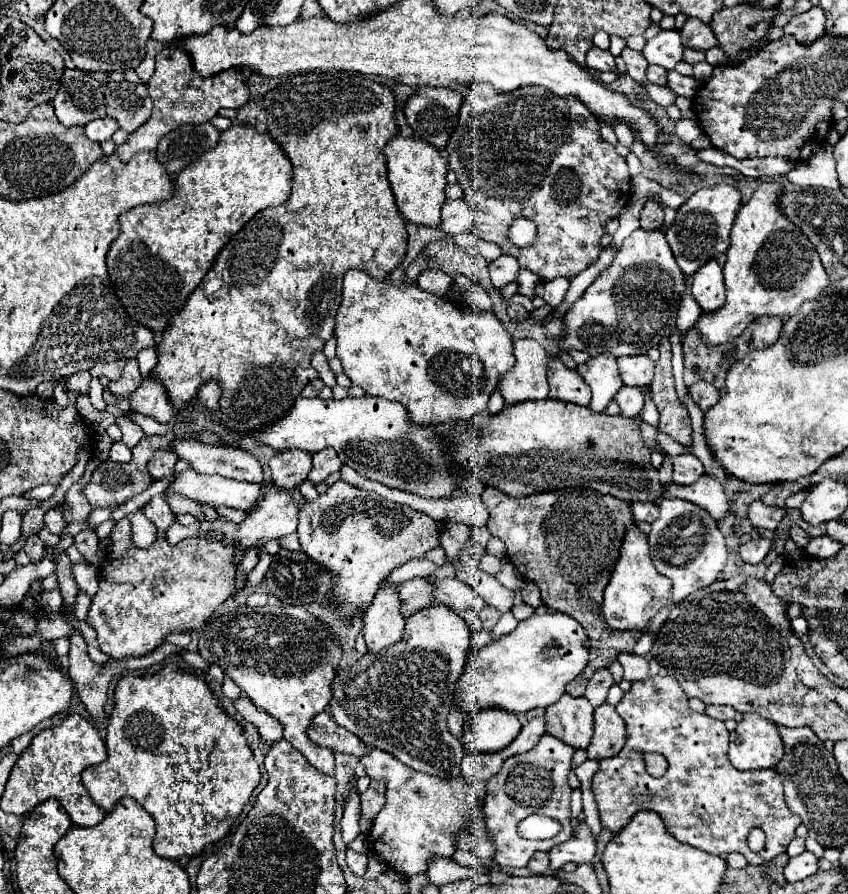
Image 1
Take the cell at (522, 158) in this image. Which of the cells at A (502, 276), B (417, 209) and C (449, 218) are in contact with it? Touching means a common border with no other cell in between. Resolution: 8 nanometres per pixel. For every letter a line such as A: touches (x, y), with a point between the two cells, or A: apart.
A: touches (514, 259)
B: touches (447, 160)
C: touches (472, 209)

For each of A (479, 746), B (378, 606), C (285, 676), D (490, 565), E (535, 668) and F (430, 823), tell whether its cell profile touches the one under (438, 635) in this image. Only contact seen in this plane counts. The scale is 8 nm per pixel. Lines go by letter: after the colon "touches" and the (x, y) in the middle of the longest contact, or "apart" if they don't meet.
A: touches (462, 745)
B: touches (394, 642)
C: touches (331, 692)
D: apart
E: touches (455, 683)
F: touches (411, 767)

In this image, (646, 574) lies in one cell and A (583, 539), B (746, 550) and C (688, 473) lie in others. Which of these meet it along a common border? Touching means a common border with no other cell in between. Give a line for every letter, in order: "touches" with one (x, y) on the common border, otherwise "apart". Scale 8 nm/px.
A: touches (607, 584)
B: apart
C: apart

